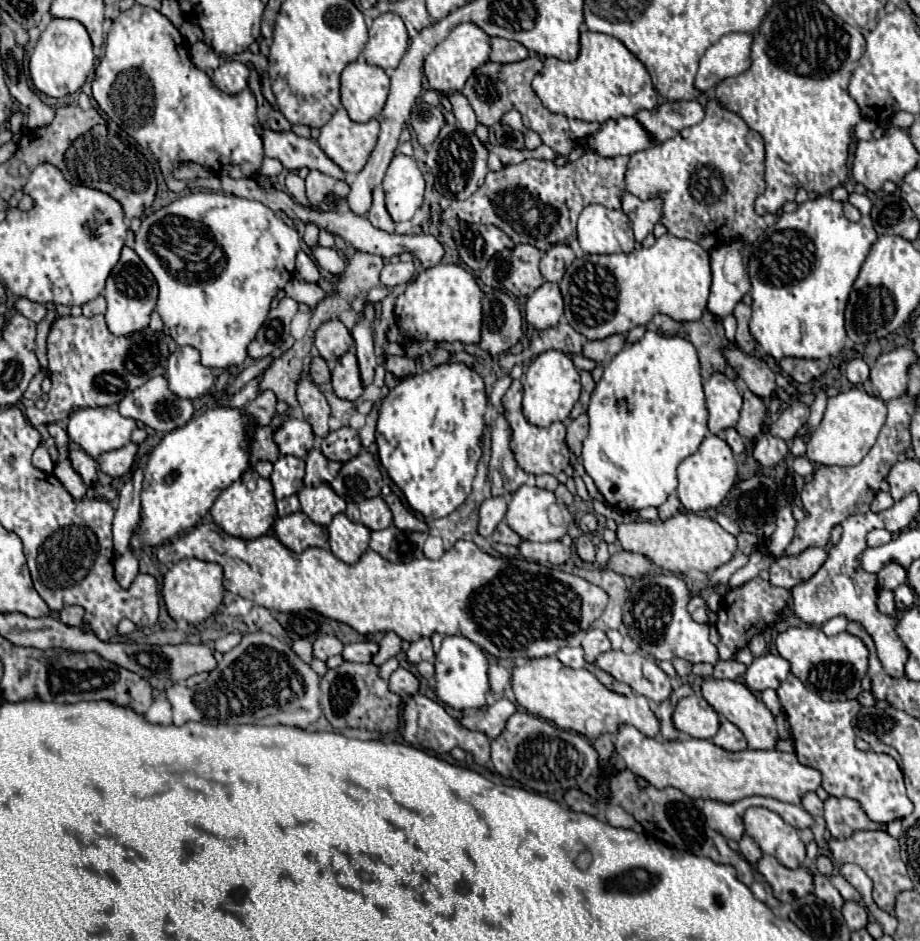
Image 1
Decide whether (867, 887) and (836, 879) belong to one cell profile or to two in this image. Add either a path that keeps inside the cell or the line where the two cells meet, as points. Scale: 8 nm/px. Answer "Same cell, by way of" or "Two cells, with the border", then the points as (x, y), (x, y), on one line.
Two cells, with the border (838, 871), (861, 894), (862, 901)

